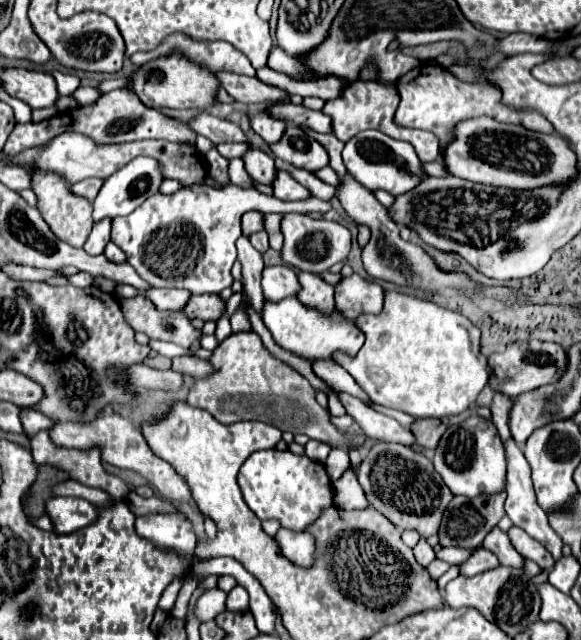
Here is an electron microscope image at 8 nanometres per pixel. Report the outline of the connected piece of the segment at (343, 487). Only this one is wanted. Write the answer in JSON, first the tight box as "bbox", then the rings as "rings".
{"bbox":[334,465,368,509],"rings":[[[350,465],[344,475],[334,481],[334,505],[344,509],[364,509],[368,507],[368,501],[364,497],[364,491],[356,479],[356,471]]]}

